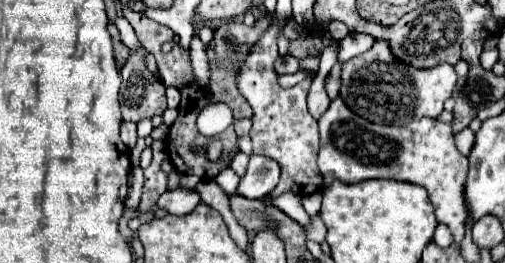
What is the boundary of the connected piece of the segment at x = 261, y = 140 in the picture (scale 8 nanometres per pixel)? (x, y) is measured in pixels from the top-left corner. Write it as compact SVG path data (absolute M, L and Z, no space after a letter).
M272 19L272 25L268 27L268 31L250 49L236 85L254 109L254 115L252 115L254 125L250 129L250 137L254 145L252 153L272 157L282 167L280 183L274 187L270 197L282 195L284 191L298 191L302 195L312 195L322 187L322 181L324 181L320 175L320 169L316 167L318 125L306 107L306 97L308 97L308 89L312 81L304 79L298 85L288 87L288 89L280 87L278 83L280 75L274 69L274 61L276 57L280 57L278 47L276 47L276 35L278 35L278 29Z

